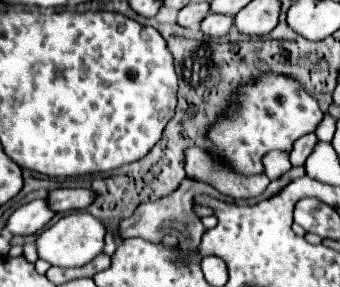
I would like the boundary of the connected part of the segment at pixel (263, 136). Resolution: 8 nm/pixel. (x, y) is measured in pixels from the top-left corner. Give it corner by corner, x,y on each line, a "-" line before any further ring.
268,74
256,84
242,88
238,110
230,114
230,118
216,122
208,136
212,140
212,150
226,156
238,172
258,174
264,170
260,160
268,150
292,150
294,140
314,132
322,116
324,114
318,108
316,98
306,94
298,82
286,76

